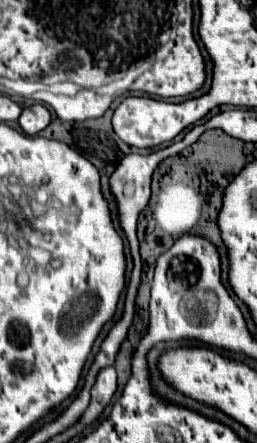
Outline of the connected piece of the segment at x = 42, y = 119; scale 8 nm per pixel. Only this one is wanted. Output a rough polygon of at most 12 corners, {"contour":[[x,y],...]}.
{"contour":[[44,105],[26,107],[18,119],[26,135],[36,135],[50,123]]}

